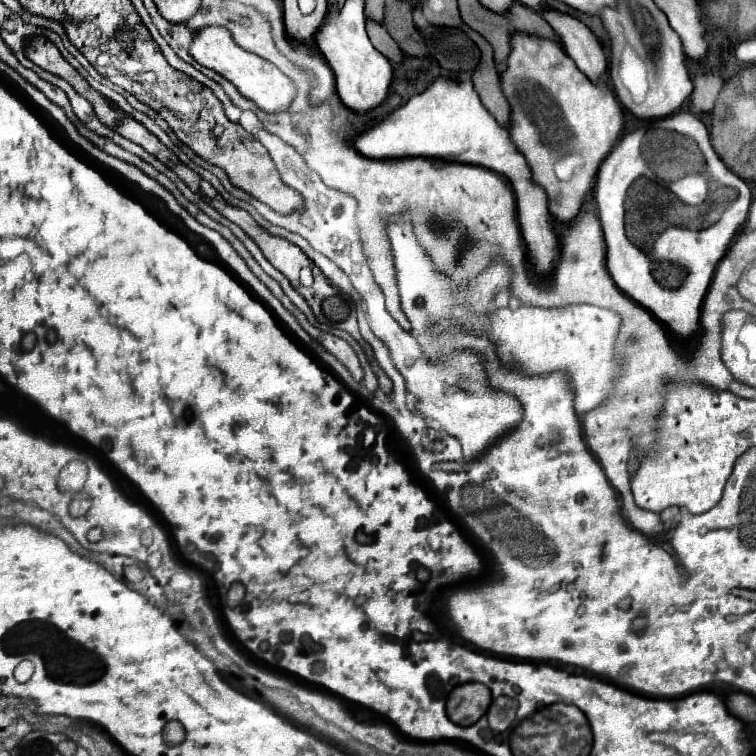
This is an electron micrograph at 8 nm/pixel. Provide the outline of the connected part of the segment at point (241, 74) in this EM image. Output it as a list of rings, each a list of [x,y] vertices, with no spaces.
[[[207,26],[207,28],[199,30],[195,34],[195,38],[193,38],[193,44],[191,44],[189,52],[193,54],[193,58],[201,66],[211,68],[217,74],[221,74],[223,78],[227,78],[237,88],[237,92],[241,96],[255,102],[265,112],[281,112],[281,110],[285,110],[291,104],[293,96],[295,96],[293,82],[277,66],[273,66],[265,58],[259,58],[257,54],[247,52],[241,46],[237,46],[227,28]]]

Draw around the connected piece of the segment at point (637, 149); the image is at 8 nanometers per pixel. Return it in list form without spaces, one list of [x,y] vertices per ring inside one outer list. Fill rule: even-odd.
[[[675,112],[673,116],[661,120],[661,128],[673,130],[673,132],[679,132],[679,134],[691,138],[699,146],[699,150],[703,152],[705,162],[707,162],[707,168],[703,172],[683,176],[681,180],[669,184],[669,190],[675,196],[679,196],[679,200],[683,204],[687,204],[687,206],[703,204],[705,198],[709,198],[709,190],[711,190],[713,182],[719,182],[719,184],[735,190],[735,198],[731,202],[727,202],[727,208],[723,210],[723,216],[719,218],[719,222],[715,222],[713,226],[703,228],[703,230],[669,226],[669,230],[663,232],[663,238],[659,238],[659,242],[655,242],[655,248],[651,252],[643,252],[627,240],[625,228],[623,228],[625,194],[637,178],[653,180],[653,174],[643,160],[643,150],[641,150],[643,132],[641,130],[623,132],[619,136],[617,144],[613,146],[611,154],[607,156],[607,160],[601,164],[599,174],[597,174],[597,186],[595,186],[595,204],[599,210],[599,220],[601,220],[601,228],[603,228],[605,242],[607,242],[609,274],[613,276],[615,284],[637,304],[651,310],[653,316],[659,318],[671,330],[671,334],[675,334],[675,338],[691,344],[699,336],[699,312],[703,306],[703,298],[709,290],[711,278],[715,274],[715,268],[717,268],[719,260],[727,254],[733,238],[739,234],[739,230],[743,228],[743,224],[747,220],[751,192],[749,192],[749,186],[737,174],[727,170],[727,166],[721,162],[721,158],[715,154],[715,150],[711,146],[707,126],[699,118],[695,118],[691,112]],[[653,262],[669,262],[669,264],[675,264],[677,268],[685,270],[685,282],[679,288],[665,288],[663,284],[659,284],[655,280],[655,276],[651,272]]]

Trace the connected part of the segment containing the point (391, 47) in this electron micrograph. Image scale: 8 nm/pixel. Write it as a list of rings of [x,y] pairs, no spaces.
[[[367,20],[367,34],[369,34],[373,46],[381,54],[385,54],[391,62],[397,62],[397,64],[403,62],[403,50],[399,48],[399,44],[389,36],[389,32],[383,26],[379,26],[373,20]]]

